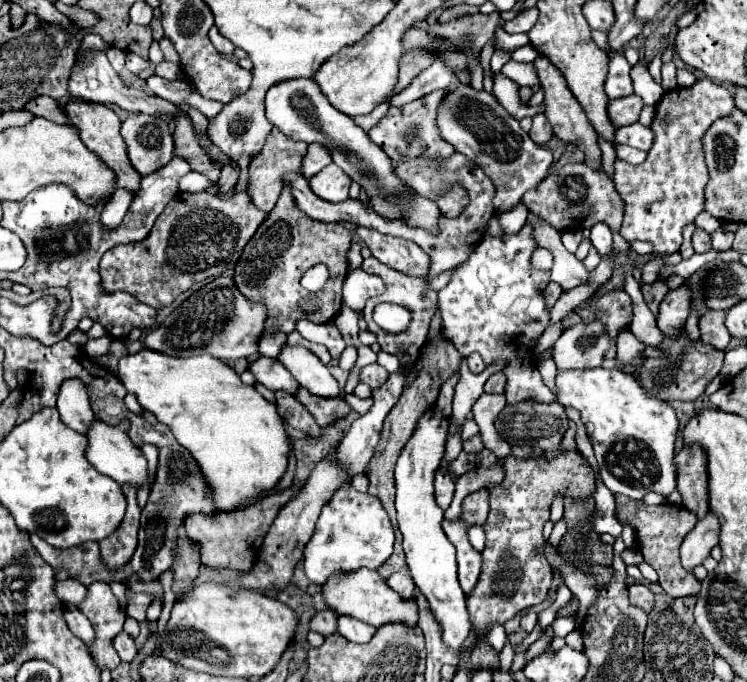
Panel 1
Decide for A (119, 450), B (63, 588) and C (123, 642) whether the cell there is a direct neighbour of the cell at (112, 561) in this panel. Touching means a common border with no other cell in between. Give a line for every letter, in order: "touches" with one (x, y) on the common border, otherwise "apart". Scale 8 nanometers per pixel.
A: touches (129, 484)
B: apart
C: apart

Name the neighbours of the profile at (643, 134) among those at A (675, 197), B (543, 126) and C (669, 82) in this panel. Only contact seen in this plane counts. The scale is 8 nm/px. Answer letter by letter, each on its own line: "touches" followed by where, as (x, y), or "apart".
A: touches (652, 139)
B: apart
C: apart

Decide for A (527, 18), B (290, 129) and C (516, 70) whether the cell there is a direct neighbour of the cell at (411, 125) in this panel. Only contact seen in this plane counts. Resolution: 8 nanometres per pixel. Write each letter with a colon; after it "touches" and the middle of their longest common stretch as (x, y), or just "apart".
A: apart
B: touches (378, 146)
C: apart

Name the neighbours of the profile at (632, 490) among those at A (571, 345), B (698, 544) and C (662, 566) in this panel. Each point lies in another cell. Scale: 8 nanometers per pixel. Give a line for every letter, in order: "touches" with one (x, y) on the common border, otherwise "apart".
A: touches (579, 368)
B: apart
C: touches (627, 496)

